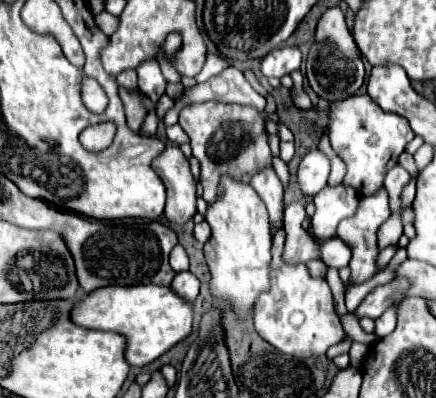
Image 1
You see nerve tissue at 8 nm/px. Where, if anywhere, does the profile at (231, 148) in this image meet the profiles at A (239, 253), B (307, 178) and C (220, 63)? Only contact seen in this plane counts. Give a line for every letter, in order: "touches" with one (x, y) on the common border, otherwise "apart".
A: touches (219, 183)
B: apart
C: apart

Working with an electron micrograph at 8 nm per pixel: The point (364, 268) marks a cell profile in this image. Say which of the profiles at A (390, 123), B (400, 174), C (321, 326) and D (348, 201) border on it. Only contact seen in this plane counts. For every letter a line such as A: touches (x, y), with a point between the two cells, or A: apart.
A: touches (373, 193)
B: touches (387, 199)
C: apart
D: touches (347, 217)

